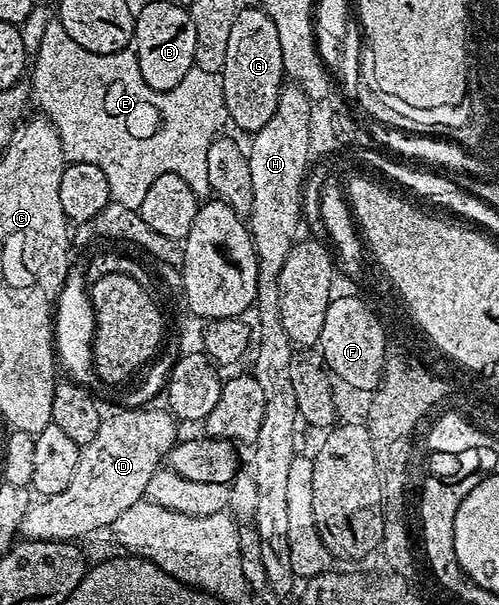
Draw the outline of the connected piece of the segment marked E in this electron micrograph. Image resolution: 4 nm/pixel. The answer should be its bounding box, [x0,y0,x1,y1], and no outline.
[29,19,229,210]

